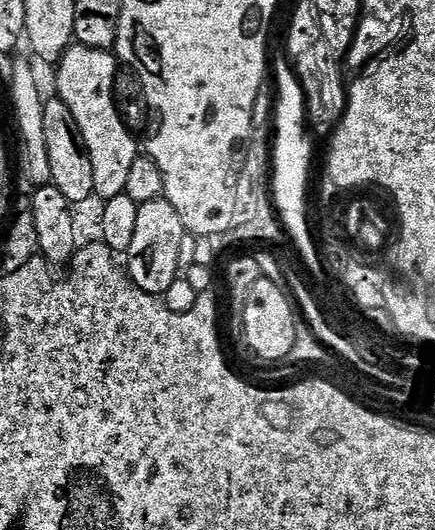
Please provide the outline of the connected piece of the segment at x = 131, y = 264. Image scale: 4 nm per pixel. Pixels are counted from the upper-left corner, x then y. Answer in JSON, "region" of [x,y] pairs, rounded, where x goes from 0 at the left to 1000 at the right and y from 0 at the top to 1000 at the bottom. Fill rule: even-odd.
{"region":[[[359,368],[352,379],[320,381],[322,396],[308,434],[308,458],[299,458],[290,479],[290,513],[326,549],[352,557],[377,557],[416,513],[414,475],[423,470],[428,434],[409,398],[391,391],[375,370]]]}

